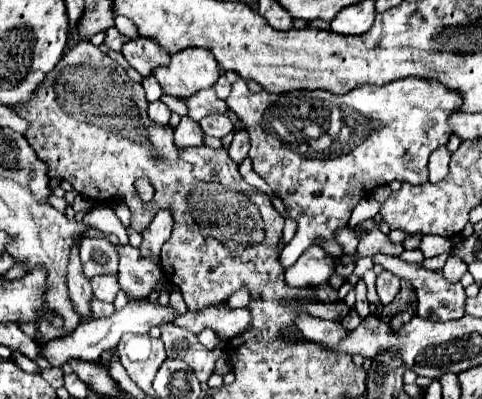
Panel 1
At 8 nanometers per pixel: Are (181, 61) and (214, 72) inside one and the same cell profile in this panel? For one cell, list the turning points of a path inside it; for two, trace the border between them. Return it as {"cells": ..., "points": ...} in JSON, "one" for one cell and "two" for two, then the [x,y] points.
{"cells":"one","points":[[197,75]]}

